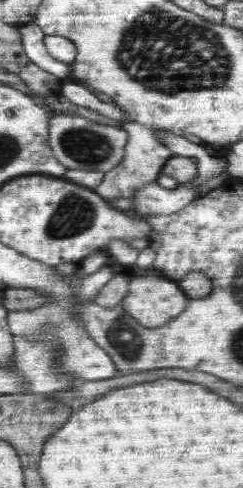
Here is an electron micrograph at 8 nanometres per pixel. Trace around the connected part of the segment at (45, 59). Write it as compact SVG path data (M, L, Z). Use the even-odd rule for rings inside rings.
M33 22L19 28L24 38L25 53L29 56L29 60L37 63L49 74L54 74L57 78L61 78L64 81L68 80L72 65L58 61L58 59L54 59L48 54L46 46L44 46L45 32L41 26Z

